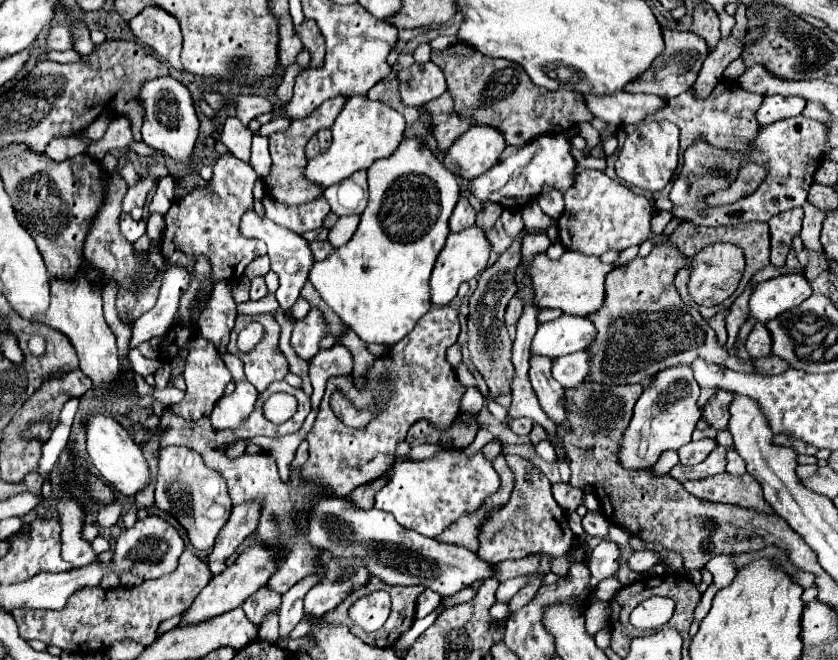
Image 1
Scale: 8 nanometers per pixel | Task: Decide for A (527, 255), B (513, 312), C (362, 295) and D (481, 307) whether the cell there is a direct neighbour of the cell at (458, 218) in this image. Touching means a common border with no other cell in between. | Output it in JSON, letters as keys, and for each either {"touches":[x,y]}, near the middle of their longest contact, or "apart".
{"A":"apart","B":"apart","C":{"touches":[451,213]},"D":"apart"}

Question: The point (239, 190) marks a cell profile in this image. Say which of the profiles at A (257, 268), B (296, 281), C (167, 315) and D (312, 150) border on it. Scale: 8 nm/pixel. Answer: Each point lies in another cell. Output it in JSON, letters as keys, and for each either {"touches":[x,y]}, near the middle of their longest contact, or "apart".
{"A":{"touches":[251,261]},"B":{"touches":[251,237]},"C":{"touches":[180,265]},"D":"apart"}

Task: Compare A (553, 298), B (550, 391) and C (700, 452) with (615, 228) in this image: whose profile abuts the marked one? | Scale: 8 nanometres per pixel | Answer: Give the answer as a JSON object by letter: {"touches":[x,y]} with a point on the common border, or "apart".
{"A":{"touches":[583,253]},"B":"apart","C":"apart"}

